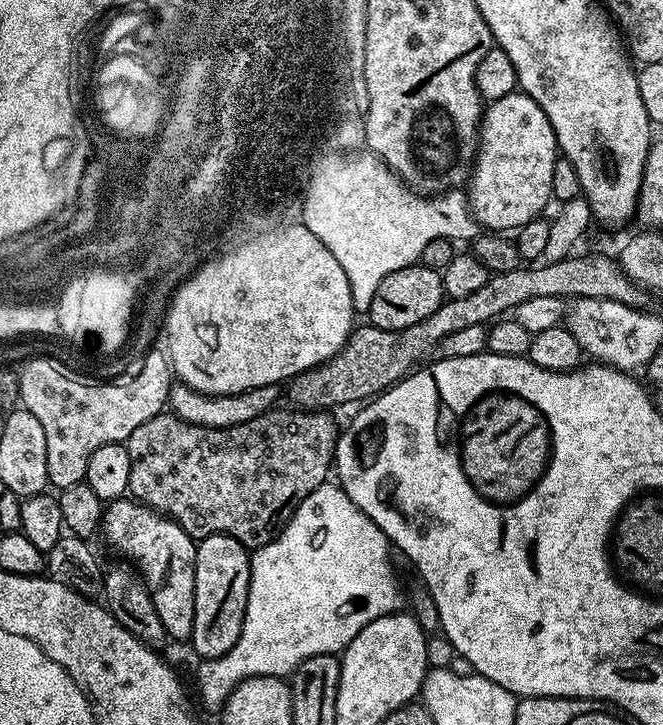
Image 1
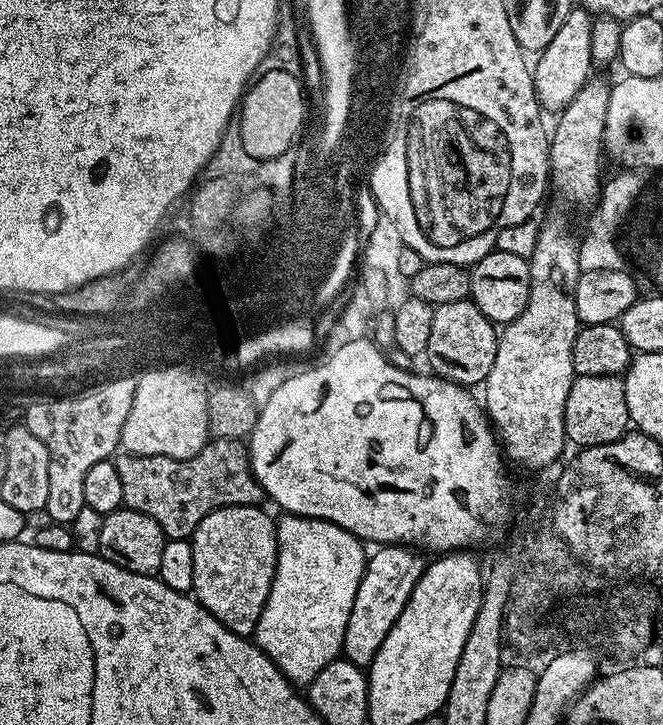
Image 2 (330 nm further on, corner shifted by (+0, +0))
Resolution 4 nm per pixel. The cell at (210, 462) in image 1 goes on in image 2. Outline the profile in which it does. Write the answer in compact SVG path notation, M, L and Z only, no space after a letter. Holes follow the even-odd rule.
M213 439L197 456L185 460L120 454L114 463L122 481L123 507L154 518L169 540L189 539L198 522L214 510L239 504L259 505L265 499L264 488L252 473L247 447L240 440Z

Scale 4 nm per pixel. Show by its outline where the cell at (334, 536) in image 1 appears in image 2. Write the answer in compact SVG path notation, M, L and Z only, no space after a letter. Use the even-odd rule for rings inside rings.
M291 514L281 517L276 526L276 577L270 586L266 606L256 623L254 642L293 685L307 686L314 678L318 678L323 668L330 666L330 662L341 655L350 606L354 606L354 594L358 594L358 582L362 582L366 551L358 537L334 522Z

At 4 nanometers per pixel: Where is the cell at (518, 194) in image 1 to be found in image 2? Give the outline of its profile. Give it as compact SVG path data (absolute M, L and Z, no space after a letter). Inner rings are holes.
M573 7L571 14L566 18L562 30L554 34L550 46L539 53L534 60L534 71L532 81L536 87L536 97L541 109L552 111L552 114L559 114L567 106L571 99L578 94L578 90L589 77L593 75L594 65L590 54L590 34L592 33L593 17L585 8Z

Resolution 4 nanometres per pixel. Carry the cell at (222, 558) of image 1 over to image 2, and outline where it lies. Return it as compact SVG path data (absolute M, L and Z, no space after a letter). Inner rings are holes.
M239 504L229 508L219 508L210 514L206 514L206 518L202 518L202 522L198 522L198 526L190 537L192 549L194 550L194 582L192 583L194 598L205 610L210 614L214 614L214 618L218 618L218 622L222 622L222 626L226 626L231 632L239 636L251 637L255 633L256 623L266 606L266 598L270 594L270 586L276 577L276 559L278 558L278 546L276 545L277 521L275 519L271 520L262 509L263 507L254 504Z

